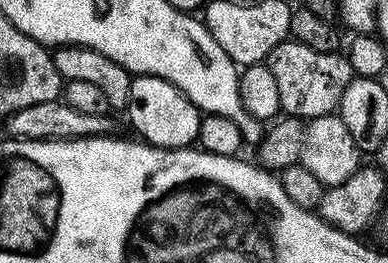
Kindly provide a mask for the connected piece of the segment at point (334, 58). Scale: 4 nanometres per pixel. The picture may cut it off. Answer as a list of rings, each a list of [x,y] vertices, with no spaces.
[[[291,37],[279,43],[266,62],[278,85],[281,112],[300,121],[333,114],[339,108],[346,87],[354,78],[352,67],[343,54],[315,51],[310,49],[310,45],[297,43]]]

